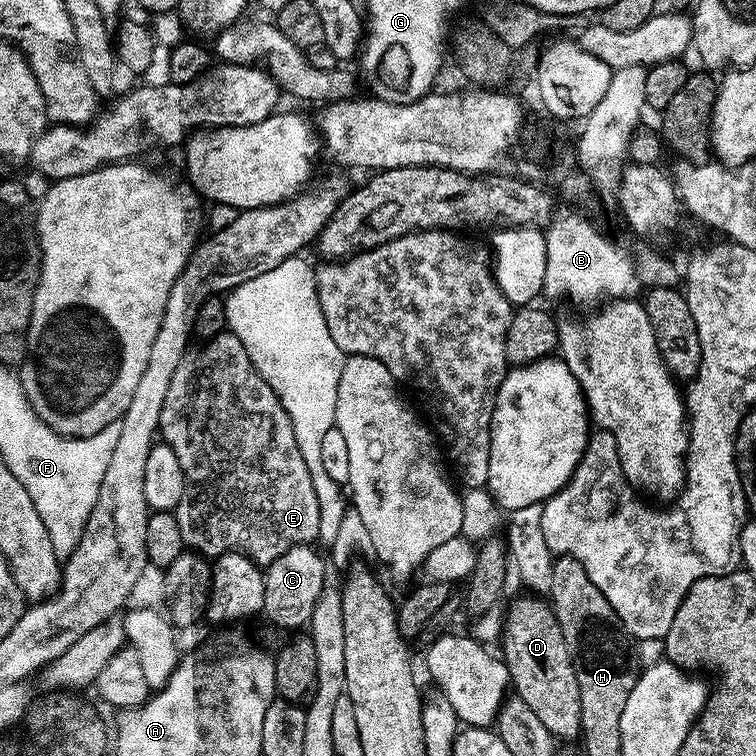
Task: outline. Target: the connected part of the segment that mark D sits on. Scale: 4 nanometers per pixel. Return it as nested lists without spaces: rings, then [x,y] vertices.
[[[520,594],[512,600],[503,617],[504,653],[502,659],[509,670],[511,687],[515,695],[534,715],[550,734],[564,740],[581,739],[582,702],[578,694],[578,678],[572,665],[572,655],[562,638],[562,626],[554,614],[551,603],[536,594]]]

